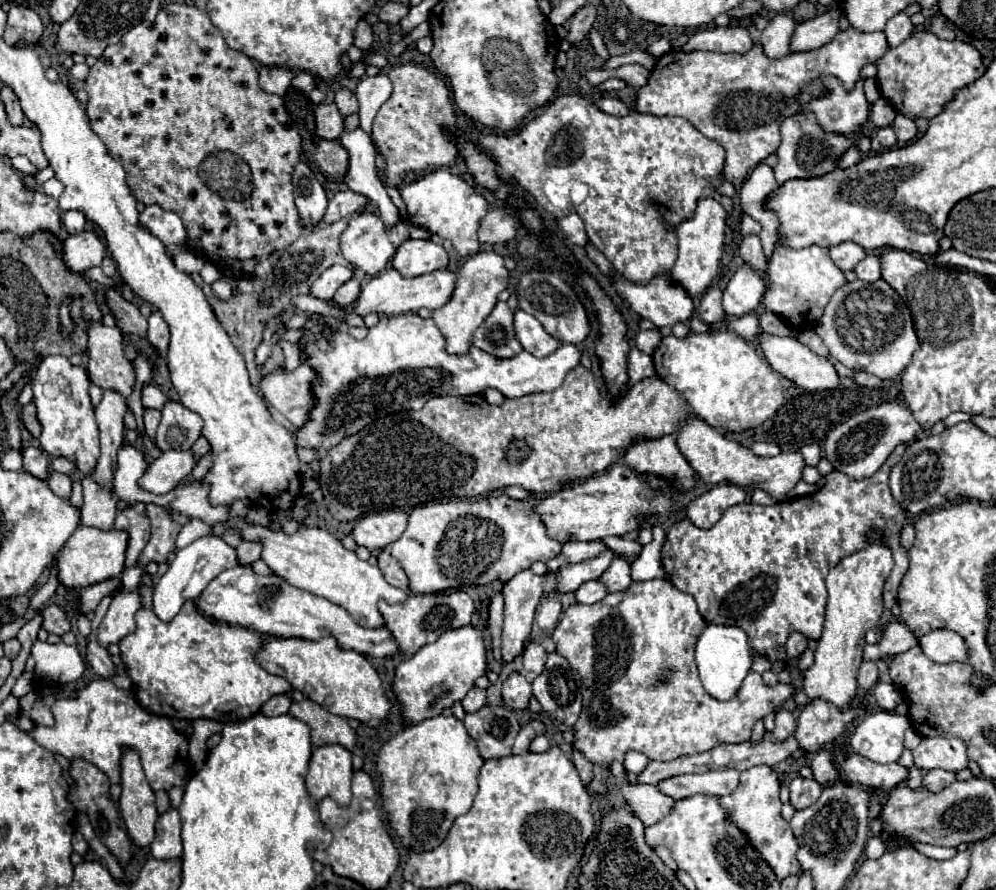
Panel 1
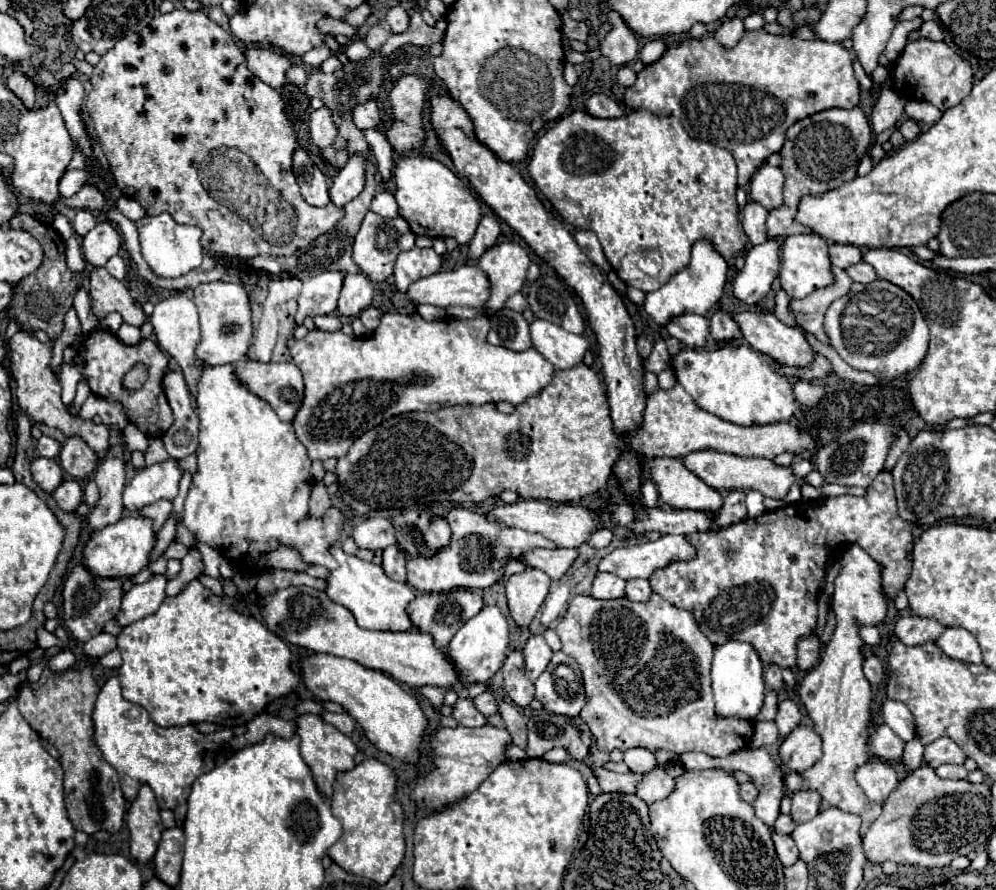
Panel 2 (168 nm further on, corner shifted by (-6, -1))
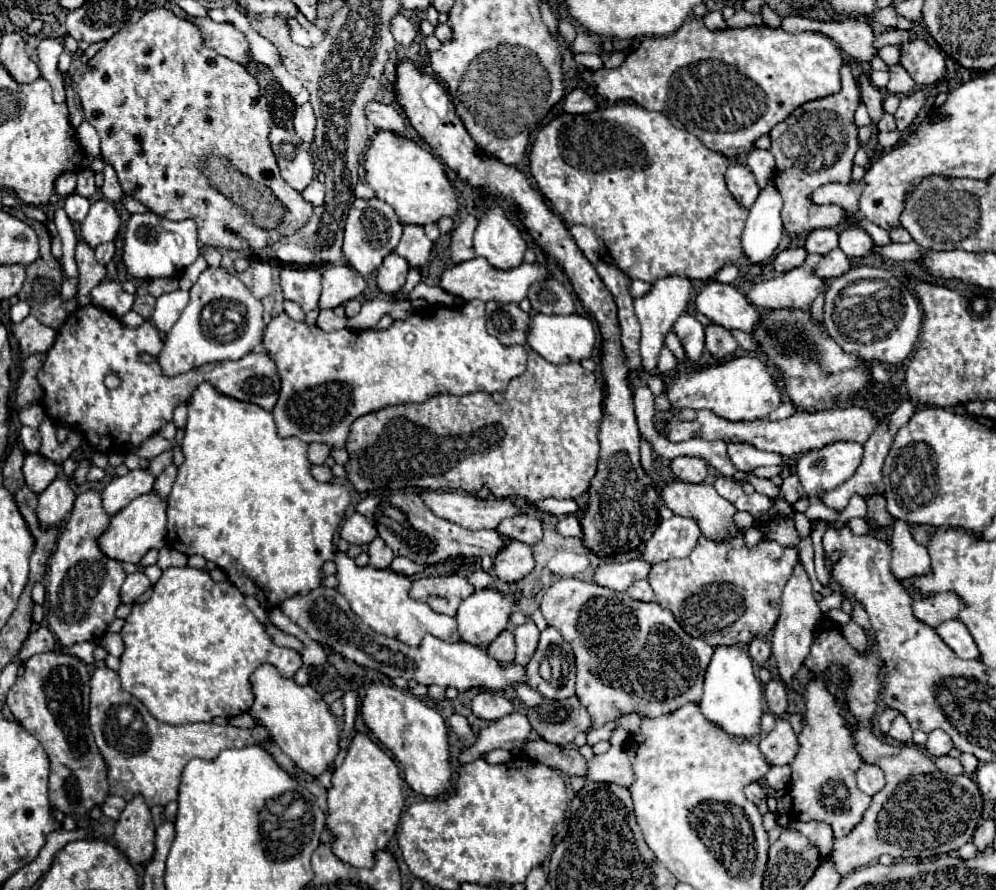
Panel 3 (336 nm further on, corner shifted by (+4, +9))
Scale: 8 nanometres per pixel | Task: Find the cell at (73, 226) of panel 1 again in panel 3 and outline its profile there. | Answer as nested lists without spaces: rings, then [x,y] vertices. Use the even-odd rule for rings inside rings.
[[[70,194],[64,202],[64,210],[72,222],[82,222],[88,214],[88,208],[90,208],[90,202],[78,194]]]

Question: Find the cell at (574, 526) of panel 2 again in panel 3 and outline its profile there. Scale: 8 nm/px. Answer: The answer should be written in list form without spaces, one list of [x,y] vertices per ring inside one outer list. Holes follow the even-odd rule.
[[[420,492],[426,506],[440,518],[468,530],[496,528],[504,518],[522,514],[522,506],[512,498],[476,498],[460,492]]]

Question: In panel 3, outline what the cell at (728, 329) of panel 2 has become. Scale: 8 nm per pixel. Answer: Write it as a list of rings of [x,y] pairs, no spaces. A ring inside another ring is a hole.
[[[712,322],[706,326],[706,348],[714,358],[726,358],[738,348],[738,342],[730,330]]]

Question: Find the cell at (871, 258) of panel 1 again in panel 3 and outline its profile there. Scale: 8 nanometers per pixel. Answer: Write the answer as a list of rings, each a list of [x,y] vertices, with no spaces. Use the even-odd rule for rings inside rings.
[[[836,248],[830,254],[822,256],[816,268],[816,274],[822,278],[836,278],[836,276],[846,274],[850,268],[852,268],[852,260],[840,248]]]

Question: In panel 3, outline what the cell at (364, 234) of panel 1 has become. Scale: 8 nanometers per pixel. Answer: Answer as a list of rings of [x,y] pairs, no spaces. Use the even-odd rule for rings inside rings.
[[[378,198],[354,200],[348,210],[348,218],[346,218],[346,226],[344,226],[342,252],[344,252],[346,260],[350,262],[350,266],[366,276],[382,264],[384,256],[394,252],[394,248],[400,242],[400,236],[402,236],[402,224],[398,222],[396,212],[386,202],[382,202]]]

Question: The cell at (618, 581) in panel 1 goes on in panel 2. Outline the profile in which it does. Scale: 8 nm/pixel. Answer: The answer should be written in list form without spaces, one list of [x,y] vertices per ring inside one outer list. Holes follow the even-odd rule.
[[[628,580],[626,582],[626,598],[634,602],[648,602],[652,596],[652,588],[648,580]]]

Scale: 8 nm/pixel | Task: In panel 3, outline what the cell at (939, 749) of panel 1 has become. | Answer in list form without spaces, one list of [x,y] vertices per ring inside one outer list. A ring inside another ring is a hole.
[[[934,730],[934,732],[930,732],[928,734],[928,740],[926,740],[926,744],[924,744],[924,748],[926,748],[926,752],[930,754],[930,756],[944,756],[944,754],[948,754],[950,750],[952,750],[952,740],[950,740],[950,736],[944,732],[944,730]]]

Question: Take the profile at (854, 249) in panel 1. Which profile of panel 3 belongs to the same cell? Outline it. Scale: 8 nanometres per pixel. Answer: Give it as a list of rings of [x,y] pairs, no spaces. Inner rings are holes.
[[[820,228],[820,230],[812,230],[808,236],[806,236],[806,244],[804,248],[808,252],[814,252],[814,254],[828,254],[830,250],[838,248],[838,232],[834,228]]]

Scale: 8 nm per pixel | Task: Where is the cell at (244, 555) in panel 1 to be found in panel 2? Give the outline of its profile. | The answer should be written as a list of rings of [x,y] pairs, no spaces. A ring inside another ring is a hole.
[[[316,482],[312,496],[310,496],[310,514],[312,516],[322,516],[330,508],[330,494],[326,490],[324,482]]]

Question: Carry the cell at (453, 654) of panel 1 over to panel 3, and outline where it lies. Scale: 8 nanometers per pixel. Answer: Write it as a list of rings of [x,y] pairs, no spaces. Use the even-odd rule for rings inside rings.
[[[480,590],[462,600],[456,622],[464,642],[488,648],[494,638],[508,626],[508,618],[518,596],[504,596],[498,590]]]

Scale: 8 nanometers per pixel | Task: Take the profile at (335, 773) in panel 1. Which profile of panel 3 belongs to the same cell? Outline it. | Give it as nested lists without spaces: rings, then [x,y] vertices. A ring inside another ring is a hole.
[[[270,664],[260,666],[250,676],[250,682],[254,692],[250,714],[262,720],[262,724],[272,732],[272,738],[280,750],[288,754],[300,770],[318,778],[332,766],[334,756],[340,750],[340,730],[322,696],[312,686],[298,686],[292,678],[282,678]]]

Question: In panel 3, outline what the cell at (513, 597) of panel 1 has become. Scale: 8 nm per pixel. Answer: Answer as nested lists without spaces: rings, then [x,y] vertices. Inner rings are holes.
[[[512,540],[494,556],[494,572],[502,582],[518,582],[534,570],[534,556],[528,544]]]

